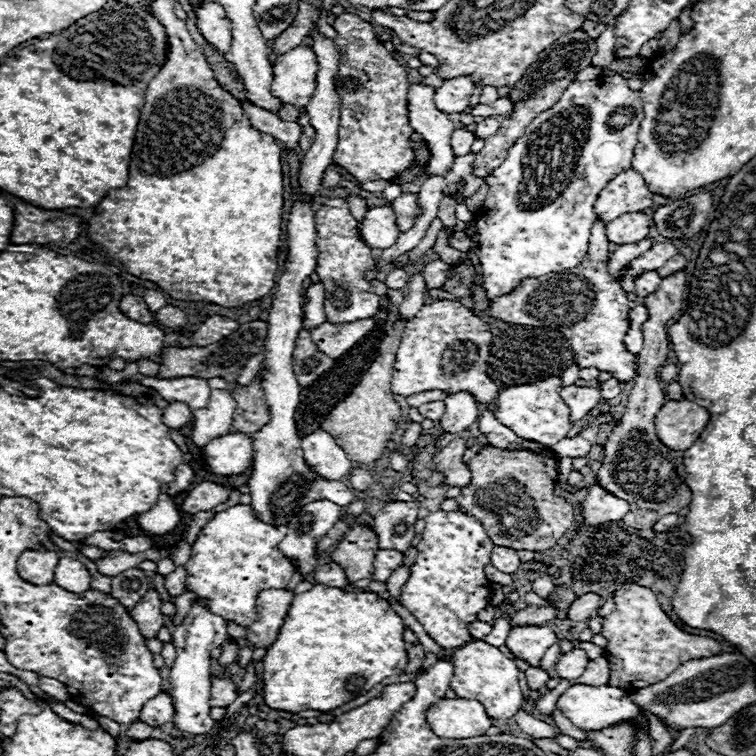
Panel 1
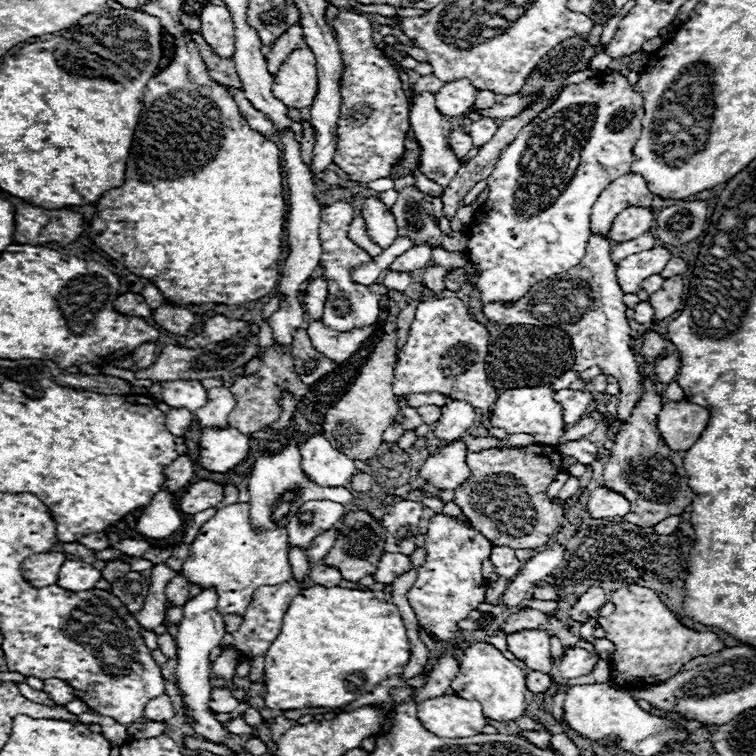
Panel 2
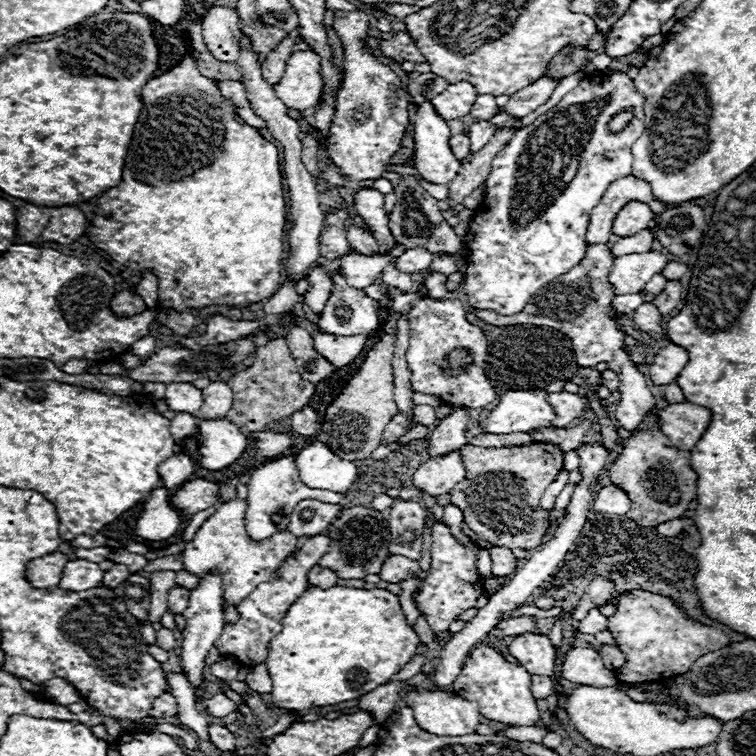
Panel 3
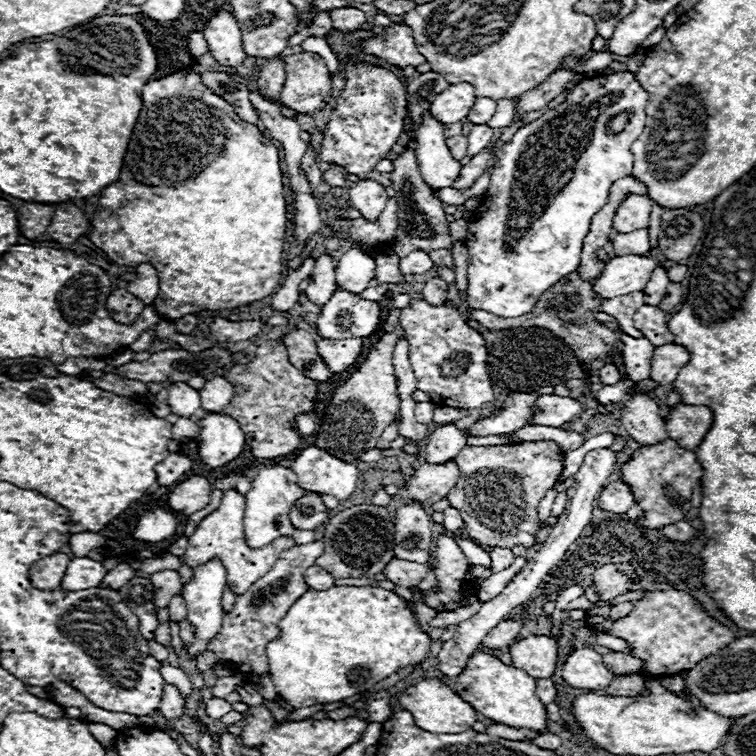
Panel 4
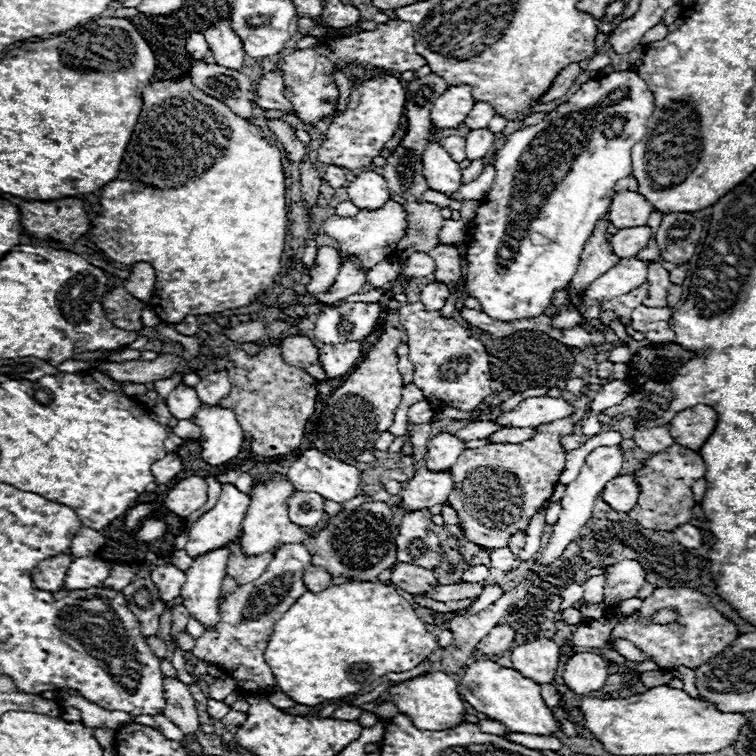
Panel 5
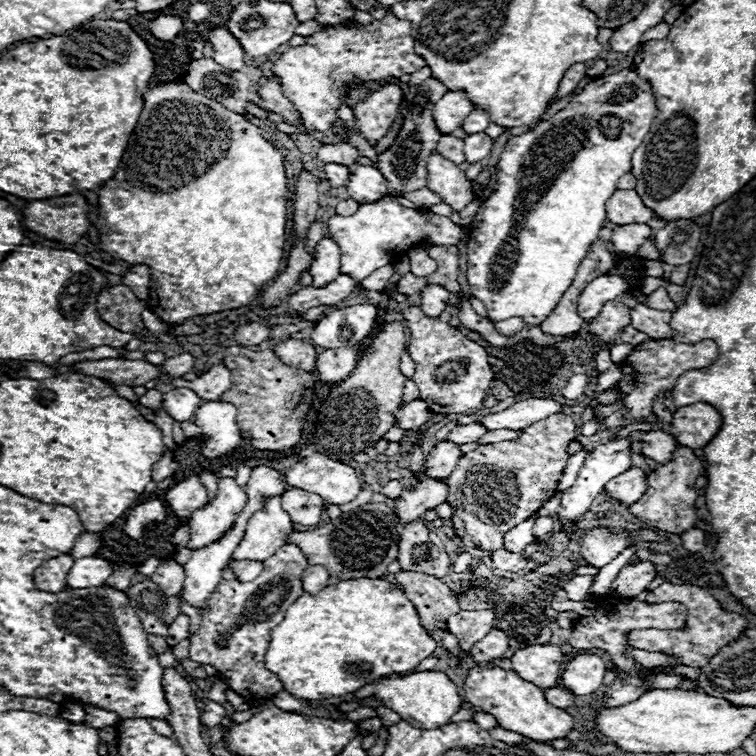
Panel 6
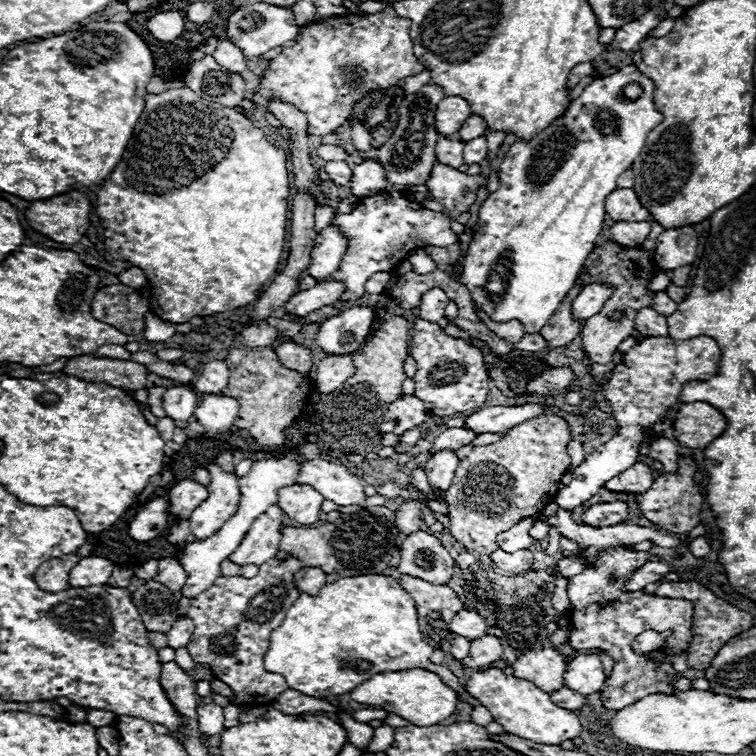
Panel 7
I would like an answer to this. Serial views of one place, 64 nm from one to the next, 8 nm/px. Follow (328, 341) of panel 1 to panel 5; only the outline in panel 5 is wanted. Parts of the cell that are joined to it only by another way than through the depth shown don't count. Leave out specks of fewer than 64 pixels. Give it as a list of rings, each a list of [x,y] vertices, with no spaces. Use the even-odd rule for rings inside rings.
[[[360,342],[344,344],[320,344],[320,364],[326,370],[328,378],[344,376],[360,358]]]

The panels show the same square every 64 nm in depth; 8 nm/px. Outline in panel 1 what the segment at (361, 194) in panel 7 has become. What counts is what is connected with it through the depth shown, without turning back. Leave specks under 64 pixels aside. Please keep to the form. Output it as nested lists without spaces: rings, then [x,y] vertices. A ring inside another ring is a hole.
[[[372,206],[366,212],[364,222],[360,224],[362,240],[368,244],[368,248],[380,248],[386,250],[388,246],[396,244],[396,238],[400,234],[396,216],[390,206]]]

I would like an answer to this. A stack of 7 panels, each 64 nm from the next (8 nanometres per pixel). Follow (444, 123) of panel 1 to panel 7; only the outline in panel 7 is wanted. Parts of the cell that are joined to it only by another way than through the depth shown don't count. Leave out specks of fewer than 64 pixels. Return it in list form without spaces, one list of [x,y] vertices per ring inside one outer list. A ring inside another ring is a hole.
[[[438,160],[426,182],[430,194],[446,208],[450,218],[458,218],[462,212],[470,210],[476,200],[476,190],[482,184],[486,184],[484,176],[468,176],[452,166],[440,164]]]

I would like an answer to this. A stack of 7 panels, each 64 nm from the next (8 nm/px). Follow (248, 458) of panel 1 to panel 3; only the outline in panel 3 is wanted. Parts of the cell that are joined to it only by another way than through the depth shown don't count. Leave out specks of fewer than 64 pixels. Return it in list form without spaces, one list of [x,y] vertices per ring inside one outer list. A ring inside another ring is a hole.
[[[200,420],[198,426],[200,426],[200,438],[198,438],[200,464],[206,470],[222,470],[222,468],[228,468],[248,448],[248,438],[232,422],[228,422],[228,420]]]

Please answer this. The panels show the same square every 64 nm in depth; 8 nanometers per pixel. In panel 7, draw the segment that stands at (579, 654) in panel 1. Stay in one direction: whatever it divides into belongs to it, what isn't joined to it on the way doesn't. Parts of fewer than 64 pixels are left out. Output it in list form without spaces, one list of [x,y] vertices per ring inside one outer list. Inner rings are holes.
[[[580,654],[568,662],[564,674],[564,686],[584,696],[594,694],[602,688],[606,676],[598,654]]]

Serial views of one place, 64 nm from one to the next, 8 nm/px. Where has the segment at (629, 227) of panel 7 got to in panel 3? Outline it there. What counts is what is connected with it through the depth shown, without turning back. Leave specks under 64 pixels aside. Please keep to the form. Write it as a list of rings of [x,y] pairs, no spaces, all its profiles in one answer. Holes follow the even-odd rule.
[[[644,230],[640,234],[634,234],[634,236],[628,236],[628,238],[618,238],[616,244],[612,246],[612,254],[614,258],[618,256],[624,256],[624,254],[640,254],[640,252],[648,252],[652,250],[652,232],[650,230]]]

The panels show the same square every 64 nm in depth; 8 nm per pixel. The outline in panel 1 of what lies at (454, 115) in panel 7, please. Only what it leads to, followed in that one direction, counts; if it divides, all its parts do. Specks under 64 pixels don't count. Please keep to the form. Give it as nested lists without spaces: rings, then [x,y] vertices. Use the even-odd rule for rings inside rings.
[[[468,76],[444,80],[444,84],[434,92],[434,102],[442,112],[464,112],[470,106],[470,96],[474,92],[474,82]]]

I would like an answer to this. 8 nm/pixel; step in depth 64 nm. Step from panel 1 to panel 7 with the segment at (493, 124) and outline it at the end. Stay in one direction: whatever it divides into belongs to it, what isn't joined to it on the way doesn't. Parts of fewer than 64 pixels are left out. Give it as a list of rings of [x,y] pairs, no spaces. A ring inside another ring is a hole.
[[[486,136],[474,138],[472,142],[466,142],[464,146],[464,162],[470,164],[480,164],[488,156],[488,142]]]

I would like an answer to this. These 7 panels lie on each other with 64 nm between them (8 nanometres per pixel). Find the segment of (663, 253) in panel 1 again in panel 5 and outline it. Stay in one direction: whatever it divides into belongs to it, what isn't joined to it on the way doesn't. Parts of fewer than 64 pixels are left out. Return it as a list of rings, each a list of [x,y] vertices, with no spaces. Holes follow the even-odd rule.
[[[622,258],[612,270],[596,278],[584,294],[584,318],[594,320],[600,316],[600,304],[616,296],[640,288],[648,276],[648,262],[638,258]]]

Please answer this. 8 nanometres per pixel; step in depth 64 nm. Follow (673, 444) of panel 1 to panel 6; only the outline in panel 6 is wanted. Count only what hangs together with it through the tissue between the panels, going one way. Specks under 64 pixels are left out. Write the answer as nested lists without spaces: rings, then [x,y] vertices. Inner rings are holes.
[[[698,402],[678,408],[668,426],[668,432],[676,438],[678,444],[698,450],[714,438],[720,424],[722,416],[710,404]]]

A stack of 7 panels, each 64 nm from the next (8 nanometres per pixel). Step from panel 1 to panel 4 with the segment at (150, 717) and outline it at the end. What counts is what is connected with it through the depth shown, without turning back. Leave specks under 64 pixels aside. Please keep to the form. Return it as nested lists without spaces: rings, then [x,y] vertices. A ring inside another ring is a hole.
[[[166,684],[160,706],[156,708],[156,712],[162,714],[164,718],[182,718],[182,716],[186,716],[184,710],[186,710],[186,702],[182,700],[178,688]]]

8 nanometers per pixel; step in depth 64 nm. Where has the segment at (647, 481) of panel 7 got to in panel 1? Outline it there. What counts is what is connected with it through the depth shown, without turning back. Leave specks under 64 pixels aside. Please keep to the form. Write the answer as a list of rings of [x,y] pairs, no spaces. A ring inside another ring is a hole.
[[[600,486],[588,488],[588,496],[582,502],[582,516],[588,526],[604,524],[604,522],[618,522],[628,512],[628,502],[616,498],[614,494],[606,492]]]

